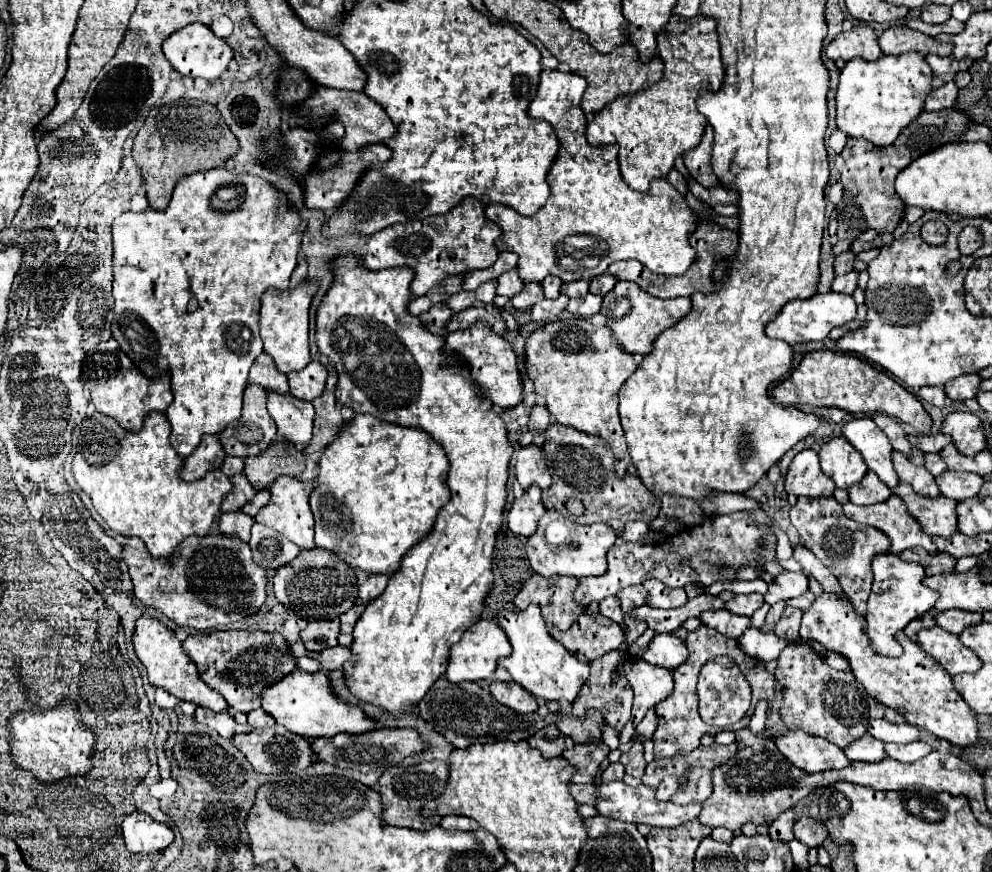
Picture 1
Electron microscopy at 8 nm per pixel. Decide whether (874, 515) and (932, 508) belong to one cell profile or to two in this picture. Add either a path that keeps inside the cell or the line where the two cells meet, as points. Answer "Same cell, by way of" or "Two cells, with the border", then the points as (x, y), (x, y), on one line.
Two cells, with the border (893, 494), (905, 501), (908, 511), (916, 517), (921, 528), (928, 535), (933, 536)

